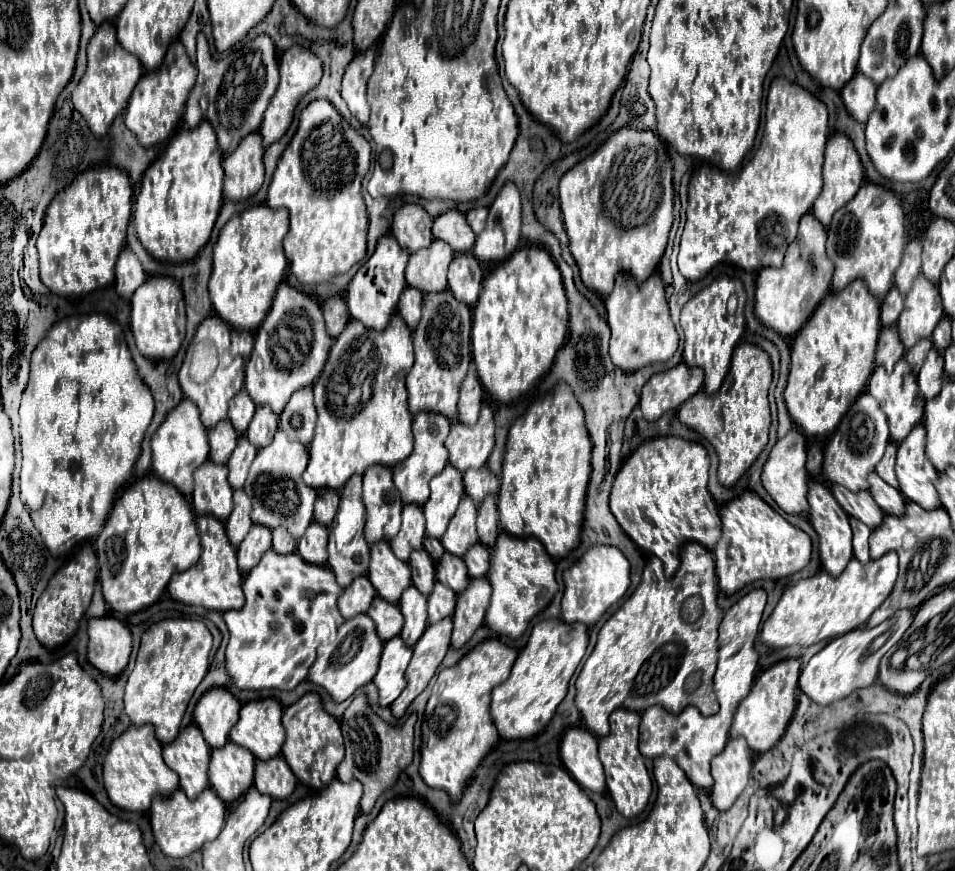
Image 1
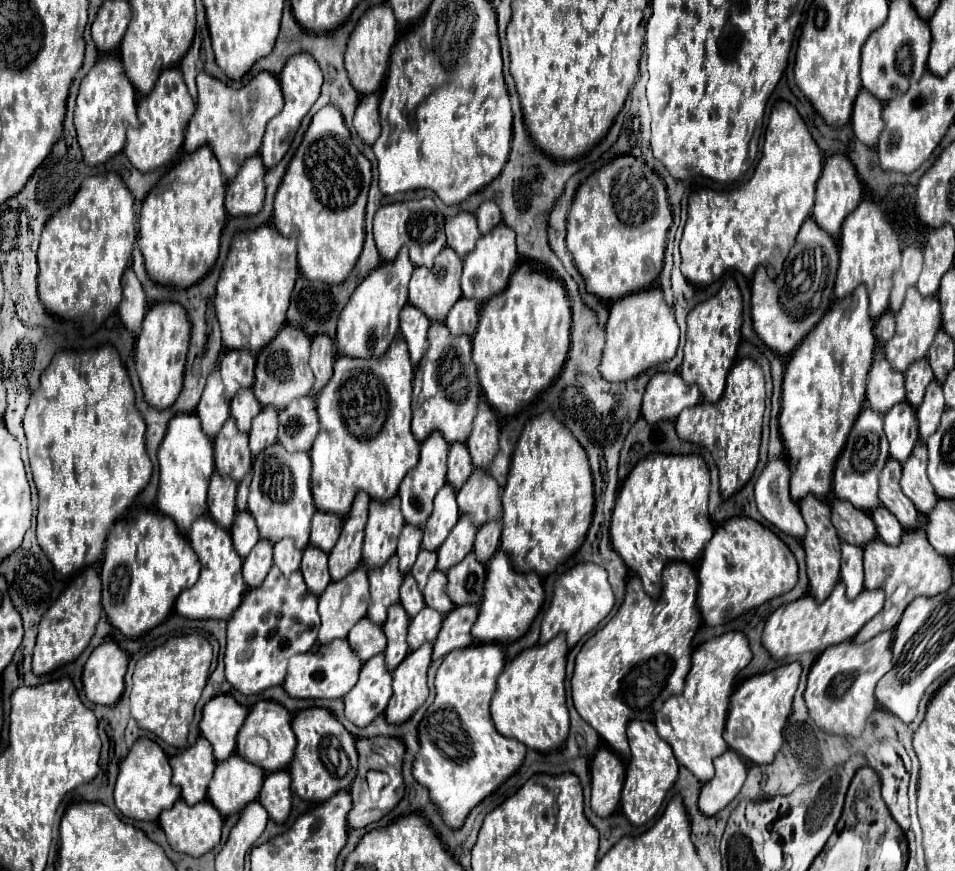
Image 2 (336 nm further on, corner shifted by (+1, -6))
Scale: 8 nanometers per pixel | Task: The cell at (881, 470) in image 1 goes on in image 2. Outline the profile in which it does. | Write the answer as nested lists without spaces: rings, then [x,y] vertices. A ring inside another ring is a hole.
[[[890,458],[880,472],[880,502],[900,520],[904,530],[912,530],[918,526],[918,510],[912,500],[900,490],[900,470],[900,462]]]

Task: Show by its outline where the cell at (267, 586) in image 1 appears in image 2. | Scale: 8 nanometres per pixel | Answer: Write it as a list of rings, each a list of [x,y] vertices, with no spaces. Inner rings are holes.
[[[276,566],[270,568],[264,584],[250,590],[236,616],[226,626],[226,680],[242,694],[258,694],[266,688],[280,686],[286,676],[288,660],[294,654],[308,652],[316,644],[320,616],[316,596],[308,594],[300,572],[284,578]]]

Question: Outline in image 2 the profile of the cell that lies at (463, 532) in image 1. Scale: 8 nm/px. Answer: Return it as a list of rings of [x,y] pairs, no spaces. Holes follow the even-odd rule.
[[[460,516],[458,524],[452,528],[444,544],[438,548],[438,568],[442,572],[456,566],[468,552],[472,552],[476,532],[478,528],[472,524],[472,518]]]

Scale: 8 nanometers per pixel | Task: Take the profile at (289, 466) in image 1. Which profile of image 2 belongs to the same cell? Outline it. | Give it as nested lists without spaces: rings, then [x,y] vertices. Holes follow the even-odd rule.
[[[272,444],[260,452],[252,462],[252,484],[248,496],[248,510],[254,516],[260,536],[278,542],[292,538],[296,548],[304,550],[310,538],[310,522],[316,512],[310,492],[310,456],[308,452],[290,452],[282,444]]]

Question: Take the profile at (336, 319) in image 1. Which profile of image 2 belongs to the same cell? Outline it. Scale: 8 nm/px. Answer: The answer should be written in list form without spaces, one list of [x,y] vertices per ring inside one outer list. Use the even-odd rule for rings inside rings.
[[[314,336],[312,338],[312,354],[310,354],[310,368],[314,372],[314,388],[312,392],[318,394],[324,384],[330,380],[332,376],[332,364],[336,360],[336,352],[334,352],[334,342],[330,336]]]

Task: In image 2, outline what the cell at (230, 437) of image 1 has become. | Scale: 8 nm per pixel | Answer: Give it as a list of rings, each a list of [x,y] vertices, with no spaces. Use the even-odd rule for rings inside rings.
[[[228,418],[214,438],[214,460],[220,476],[230,476],[236,482],[252,468],[252,456],[248,448],[248,434],[240,432],[236,420]]]

